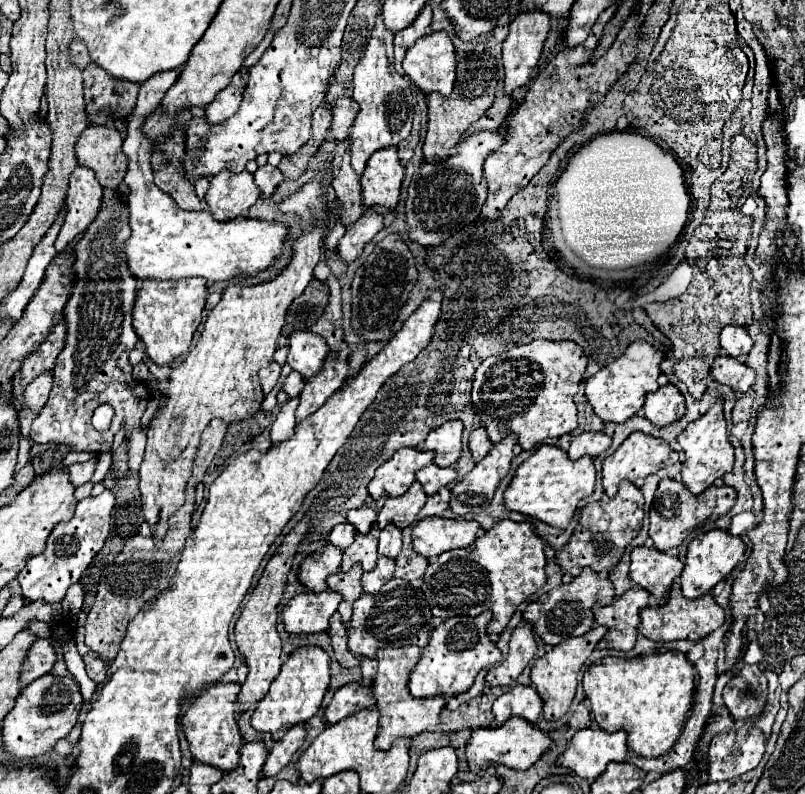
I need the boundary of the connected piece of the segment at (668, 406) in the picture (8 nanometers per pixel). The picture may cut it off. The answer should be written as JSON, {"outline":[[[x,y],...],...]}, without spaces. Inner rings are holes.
{"outline":[[[668,383],[658,391],[646,395],[644,417],[656,427],[664,427],[664,425],[670,425],[672,421],[678,421],[684,415],[684,409],[686,409],[686,403],[682,393],[678,391],[678,387]]]}

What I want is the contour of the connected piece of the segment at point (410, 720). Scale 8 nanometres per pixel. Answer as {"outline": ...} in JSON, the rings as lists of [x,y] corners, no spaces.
{"outline":[[[406,645],[406,647],[384,647],[376,651],[378,661],[378,673],[374,675],[372,683],[372,695],[376,699],[376,707],[380,711],[380,733],[374,741],[376,749],[390,749],[394,739],[398,737],[416,737],[418,733],[426,731],[432,725],[438,725],[440,711],[444,709],[442,697],[430,697],[430,699],[414,699],[408,691],[408,673],[414,669],[420,657],[420,647]]]}

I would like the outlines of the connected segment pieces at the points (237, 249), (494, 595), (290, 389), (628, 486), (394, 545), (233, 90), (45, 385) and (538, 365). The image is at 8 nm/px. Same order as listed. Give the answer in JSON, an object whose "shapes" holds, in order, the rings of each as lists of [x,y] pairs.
{"shapes":[[[[162,71],[142,83],[136,109],[128,117],[128,135],[124,139],[124,153],[130,159],[130,169],[124,177],[128,187],[130,227],[132,235],[126,241],[128,267],[138,281],[178,281],[188,277],[204,277],[212,281],[234,281],[254,277],[266,271],[282,255],[288,227],[276,221],[258,221],[238,217],[232,221],[216,221],[208,211],[184,211],[172,197],[154,185],[150,153],[152,141],[142,133],[144,121],[160,105],[164,91],[178,79],[178,71]]],[[[508,519],[498,521],[478,537],[474,545],[444,551],[444,555],[436,557],[436,561],[428,565],[420,589],[436,617],[478,617],[484,611],[492,611],[488,633],[500,633],[508,625],[516,607],[546,583],[544,547],[546,543],[534,533],[530,523],[514,523]]],[[[292,371],[284,383],[284,391],[290,395],[290,397],[298,397],[300,391],[304,387],[304,377],[300,377],[300,373]]],[[[622,481],[618,485],[616,497],[608,499],[606,503],[604,499],[596,503],[588,503],[580,511],[580,521],[570,541],[556,551],[556,565],[564,573],[570,573],[572,577],[578,577],[584,567],[590,567],[596,573],[610,571],[620,561],[628,543],[638,535],[644,517],[642,509],[644,509],[642,491],[630,481]]],[[[386,525],[380,533],[380,539],[378,539],[378,553],[380,555],[388,555],[392,559],[396,559],[396,555],[400,553],[402,549],[402,533],[396,525]]],[[[242,67],[232,77],[232,83],[226,89],[222,89],[214,97],[214,101],[206,107],[206,119],[210,123],[220,123],[230,115],[234,115],[242,103],[242,93],[246,89],[246,83],[248,83],[248,67]]],[[[44,371],[42,375],[38,375],[38,377],[26,387],[24,403],[38,413],[38,411],[46,405],[48,395],[50,395],[50,389],[52,389],[52,371]]],[[[536,339],[482,361],[474,373],[472,405],[480,415],[482,427],[488,431],[488,439],[498,443],[508,433],[516,433],[518,445],[530,451],[546,439],[572,433],[578,425],[574,395],[586,371],[586,361],[580,345],[548,339]]]]}

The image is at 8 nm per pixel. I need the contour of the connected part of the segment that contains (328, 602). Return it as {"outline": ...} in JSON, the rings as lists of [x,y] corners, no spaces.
{"outline":[[[336,591],[324,593],[300,593],[288,601],[282,611],[282,621],[288,633],[302,635],[302,633],[324,633],[328,629],[328,621],[312,621],[312,619],[330,619],[342,597]]]}

